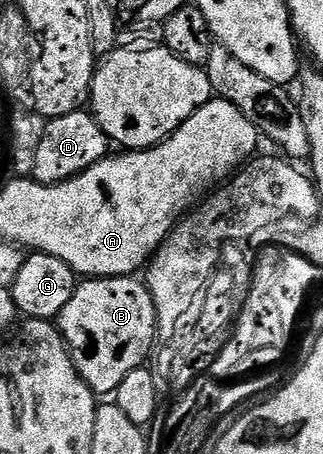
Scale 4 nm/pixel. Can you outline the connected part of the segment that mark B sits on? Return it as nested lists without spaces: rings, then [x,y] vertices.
[[[133,275],[82,280],[55,324],[61,330],[77,373],[97,395],[116,394],[119,383],[150,360],[157,341],[155,303],[148,285]]]

